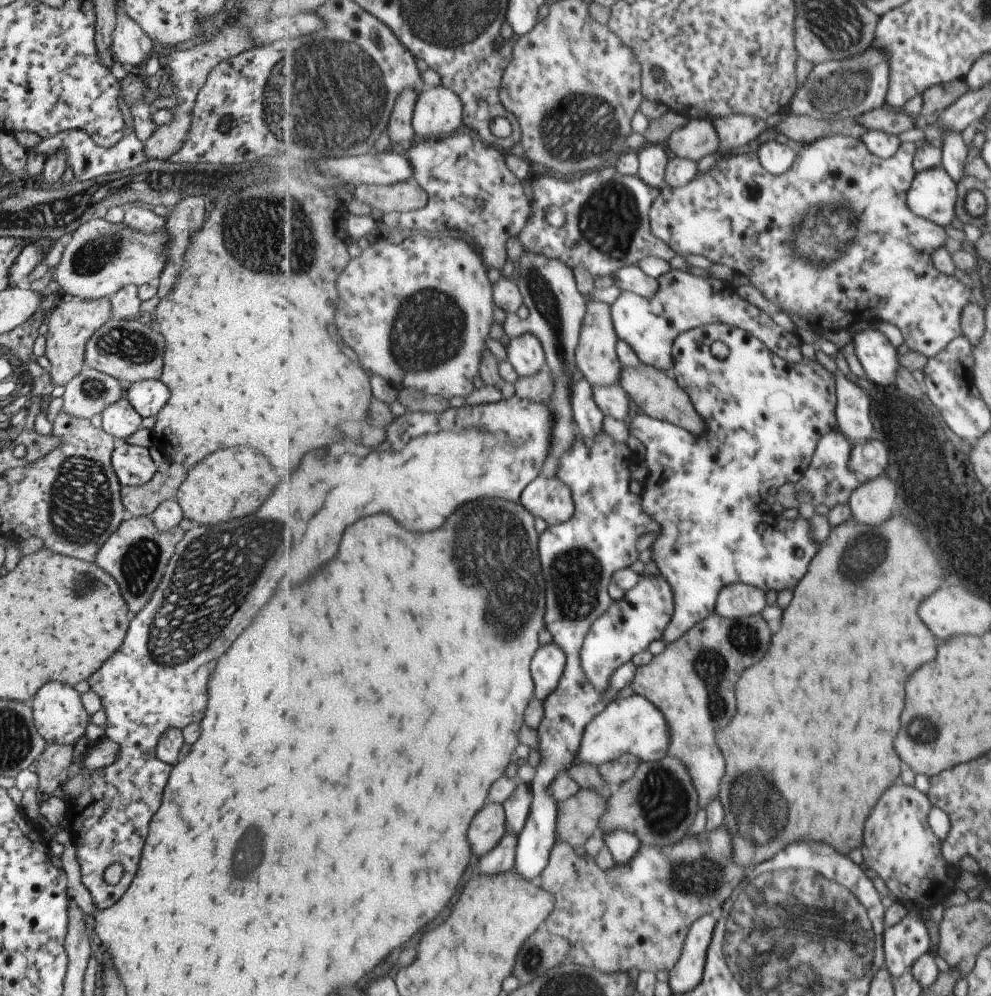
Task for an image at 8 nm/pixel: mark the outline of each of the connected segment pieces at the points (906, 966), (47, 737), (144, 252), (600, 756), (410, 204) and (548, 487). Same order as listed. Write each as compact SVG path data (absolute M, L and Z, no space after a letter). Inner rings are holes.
M908 914L899 924L891 926L884 933L886 967L895 979L911 969L929 948L929 928L919 914Z
M47 682L30 698L28 704L32 710L33 724L47 745L49 743L73 745L84 735L89 719L79 696L72 686L61 682Z
M93 219L78 226L73 232L70 242L64 246L61 258L56 267L51 269L52 279L59 287L59 295L81 296L85 300L98 299L99 297L111 297L123 285L134 284L138 287L140 284L147 284L153 278L158 278L163 265L166 261L168 252L166 251L166 233L164 226L161 231L150 235L144 235L122 222L111 224L101 219Z
M634 693L626 699L616 698L610 702L601 714L598 714L589 725L586 726L586 732L582 740L582 748L576 759L577 763L593 763L598 767L604 762L609 762L626 754L634 754L643 761L658 761L669 756L672 734L668 720L663 711L651 702L650 698Z
M413 176L392 185L363 185L352 190L357 201L374 206L384 214L409 213L428 205L428 192Z
M558 475L538 476L522 492L519 502L531 511L531 514L539 516L548 526L560 525L573 518L576 511L576 504L572 495L571 487Z

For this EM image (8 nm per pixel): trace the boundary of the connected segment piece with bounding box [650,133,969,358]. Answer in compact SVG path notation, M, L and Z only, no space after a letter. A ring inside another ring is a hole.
M841 133L827 135L812 143L804 143L798 151L793 166L783 174L776 175L768 171L761 163L756 152L745 152L732 156L721 157L710 171L699 173L689 184L682 187L672 187L669 184L661 189L660 195L650 210L650 225L654 233L663 241L669 243L678 254L705 255L714 263L724 264L734 272L743 274L751 280L751 284L757 288L767 300L779 304L784 310L791 310L800 318L805 319L809 327L818 328L825 320L829 324L835 322L837 328L847 328L855 322L867 320L869 316L875 320L885 320L895 325L902 333L903 340L909 349L921 353L926 357L934 357L947 348L951 341L961 335L962 326L959 326L959 314L967 304L969 289L961 282L957 282L951 275L939 272L933 262L930 262L933 250L944 246L945 228L928 218L915 214L908 205L908 192L914 182L913 158L918 148L925 141L903 143L898 153L891 158L883 159L867 148L862 138Z

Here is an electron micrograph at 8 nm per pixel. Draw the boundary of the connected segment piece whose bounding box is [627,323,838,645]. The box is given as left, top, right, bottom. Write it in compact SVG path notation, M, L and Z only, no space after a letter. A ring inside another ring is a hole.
M725 323L705 325L683 333L675 339L673 350L674 368L672 375L690 395L694 407L706 422L708 431L699 438L692 439L679 425L675 426L669 421L659 421L658 418L649 416L645 411L639 411L627 427L629 434L638 438L646 447L646 454L643 460L649 468L649 473L643 481L643 490L641 491L643 510L662 526L661 533L657 534L655 541L649 548L651 560L656 563L660 574L666 577L674 591L673 618L670 625L665 629L662 638L667 645L679 640L688 630L691 630L699 622L704 621L715 613L719 593L726 586L734 585L735 583L747 583L763 589L765 592L775 590L778 594L783 592L783 590L793 591L802 578L806 576L809 572L810 564L821 549L820 544L814 539L813 526L811 526L809 519L798 516L794 520L786 520L781 517L781 513L761 513L757 510L757 506L761 502L765 502L767 498L771 498L771 490L775 490L775 487L782 487L787 483L797 484L801 481L812 465L819 441L826 434L837 430L838 426L838 372L829 372L818 361L805 358L803 362L790 363L787 359L782 359L778 354L775 354L766 343L759 340L755 335L742 328L732 327ZM717 340L723 341L731 348L729 356L722 360L715 358L713 352L711 352L713 342L717 342Z

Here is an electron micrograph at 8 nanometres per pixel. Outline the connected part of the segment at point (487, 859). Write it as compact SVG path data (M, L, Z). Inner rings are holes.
M509 831L491 853L479 858L479 873L494 875L512 871L516 866L518 838Z

